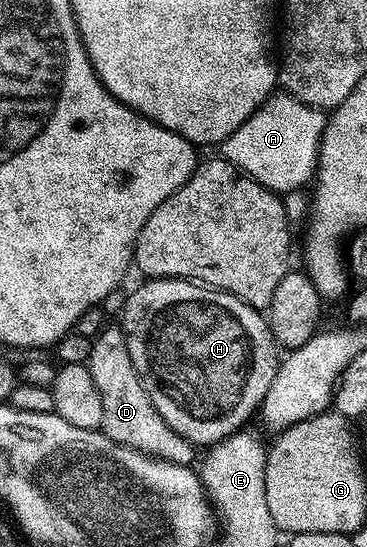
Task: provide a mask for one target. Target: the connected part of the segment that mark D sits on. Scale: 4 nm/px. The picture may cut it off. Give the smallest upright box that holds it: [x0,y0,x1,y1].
[86,327,197,465]

